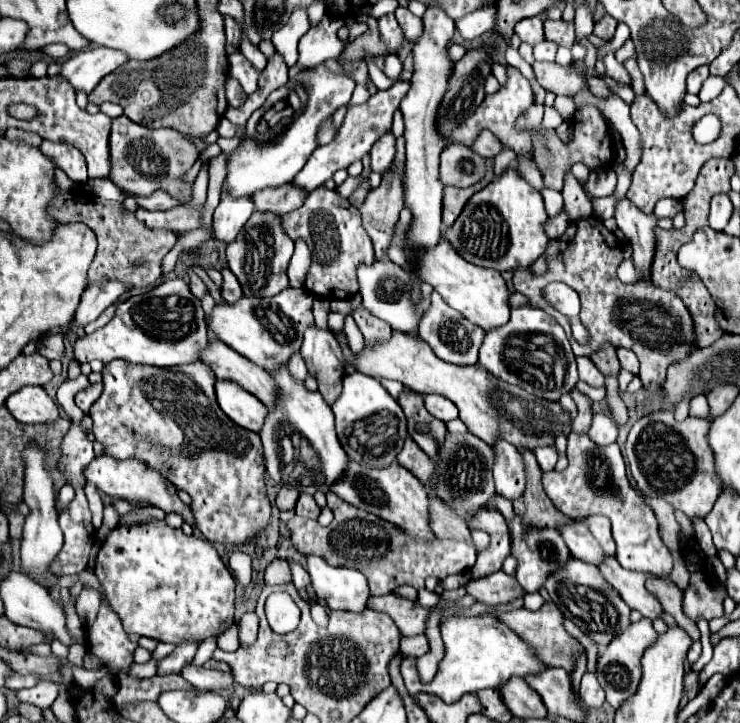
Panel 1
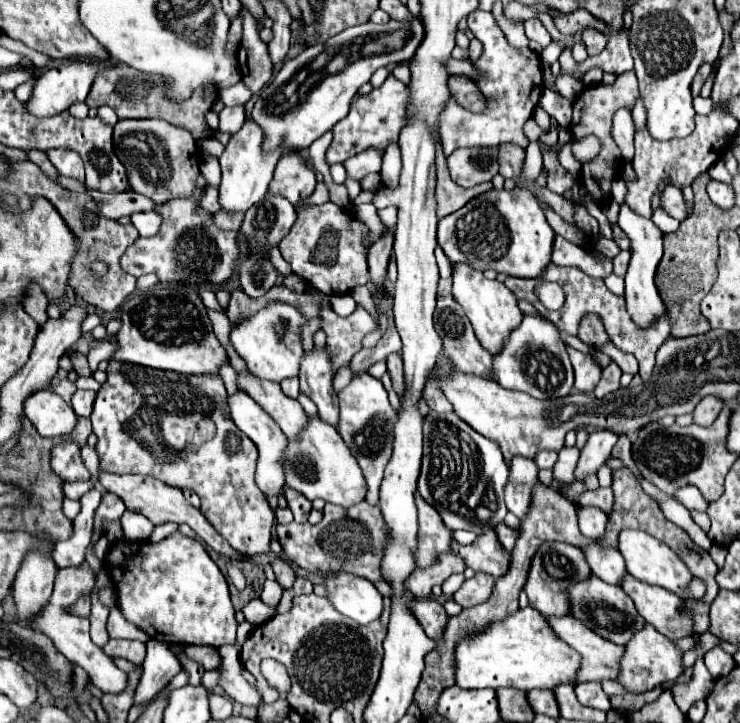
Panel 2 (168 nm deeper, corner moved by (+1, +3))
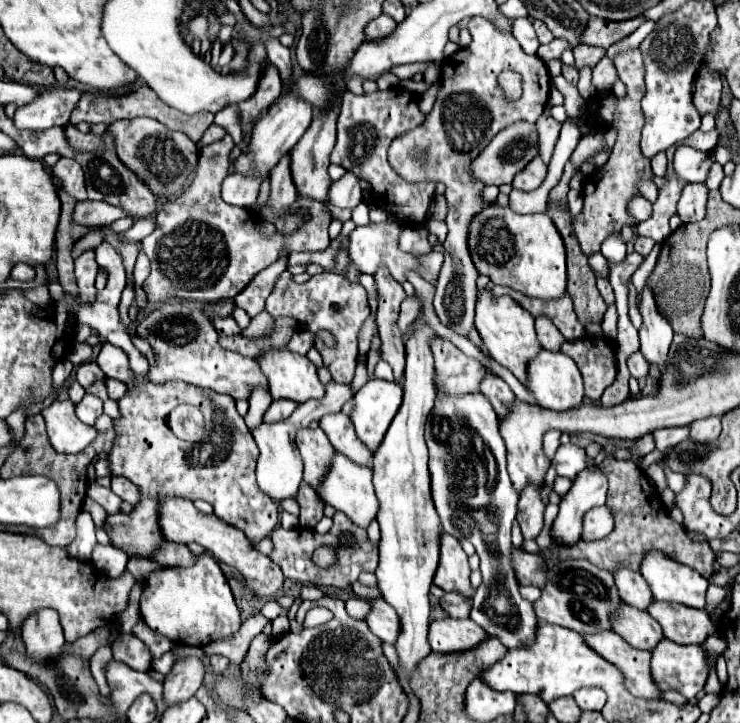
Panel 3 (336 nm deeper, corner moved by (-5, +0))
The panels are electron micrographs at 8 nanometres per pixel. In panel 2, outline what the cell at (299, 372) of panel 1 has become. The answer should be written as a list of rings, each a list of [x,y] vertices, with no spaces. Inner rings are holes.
[[[286,378],[286,380],[280,382],[280,386],[282,386],[282,392],[284,392],[286,396],[290,396],[290,398],[296,398],[298,392],[300,392],[298,378]]]

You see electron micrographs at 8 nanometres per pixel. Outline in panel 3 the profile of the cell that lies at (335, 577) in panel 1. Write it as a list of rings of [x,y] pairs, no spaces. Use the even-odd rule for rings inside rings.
[[[374,599],[370,601],[370,605],[372,605],[372,613],[366,617],[370,631],[378,635],[384,643],[396,645],[396,637],[400,635],[398,613],[384,599]]]

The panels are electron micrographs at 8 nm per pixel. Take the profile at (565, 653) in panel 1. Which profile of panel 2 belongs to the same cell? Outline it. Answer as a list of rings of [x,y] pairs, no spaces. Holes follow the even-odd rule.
[[[546,616],[546,622],[562,642],[568,642],[580,654],[582,660],[576,672],[576,682],[600,682],[602,678],[614,680],[618,676],[618,660],[624,646],[598,636],[572,616]]]

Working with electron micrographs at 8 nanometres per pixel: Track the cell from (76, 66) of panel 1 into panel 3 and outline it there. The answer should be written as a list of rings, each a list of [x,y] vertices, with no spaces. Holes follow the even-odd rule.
[[[42,89],[36,101],[16,109],[12,121],[16,129],[30,131],[42,131],[56,125],[62,127],[68,123],[80,95],[82,93],[76,89]]]

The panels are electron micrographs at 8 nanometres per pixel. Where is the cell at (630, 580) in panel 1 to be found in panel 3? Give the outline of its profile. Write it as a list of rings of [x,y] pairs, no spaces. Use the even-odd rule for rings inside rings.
[[[654,601],[648,613],[662,625],[664,637],[674,643],[704,643],[706,637],[716,633],[716,625],[704,609],[688,609],[684,605]]]

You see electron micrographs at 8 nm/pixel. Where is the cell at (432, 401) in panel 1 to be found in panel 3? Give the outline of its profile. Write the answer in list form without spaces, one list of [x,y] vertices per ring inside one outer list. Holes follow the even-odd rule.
[[[436,337],[432,341],[432,355],[436,363],[436,387],[450,395],[476,393],[484,379],[486,367],[464,355],[454,343]]]

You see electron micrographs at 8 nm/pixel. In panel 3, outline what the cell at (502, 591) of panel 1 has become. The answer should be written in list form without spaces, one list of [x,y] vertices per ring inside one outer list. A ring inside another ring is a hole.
[[[444,593],[444,597],[440,599],[440,607],[452,619],[466,619],[470,609],[472,609],[472,601],[462,597],[462,595],[458,595],[458,593]]]

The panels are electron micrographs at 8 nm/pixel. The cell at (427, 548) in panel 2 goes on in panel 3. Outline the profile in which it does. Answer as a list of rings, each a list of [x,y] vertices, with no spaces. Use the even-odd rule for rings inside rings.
[[[442,535],[442,547],[440,547],[440,565],[434,575],[434,585],[442,591],[456,591],[460,595],[474,595],[474,589],[470,585],[470,565],[468,555],[462,551],[458,539],[452,535]]]

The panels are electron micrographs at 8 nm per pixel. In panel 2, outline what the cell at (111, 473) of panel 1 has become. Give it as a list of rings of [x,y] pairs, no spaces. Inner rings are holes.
[[[100,470],[98,480],[100,480],[100,484],[102,484],[108,492],[120,496],[120,498],[124,500],[124,504],[126,504],[128,510],[146,516],[152,524],[162,524],[162,522],[182,524],[182,522],[184,522],[184,524],[188,524],[210,548],[214,548],[216,552],[224,554],[224,556],[228,556],[228,558],[242,558],[242,554],[234,552],[232,546],[214,530],[214,526],[202,516],[202,512],[200,512],[198,508],[194,508],[192,504],[186,502],[186,498],[182,496],[182,490],[180,490],[180,488],[166,486],[164,482],[160,482],[160,480],[156,480],[156,478],[150,478],[150,476],[132,476],[132,474],[124,476],[124,474],[110,474],[110,472],[104,472],[104,470]]]

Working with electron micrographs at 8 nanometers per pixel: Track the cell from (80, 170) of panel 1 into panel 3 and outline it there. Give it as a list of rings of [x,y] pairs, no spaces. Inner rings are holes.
[[[60,159],[54,167],[52,173],[60,179],[60,189],[68,193],[70,197],[76,197],[76,201],[86,199],[86,185],[84,185],[84,171],[80,165],[72,159]]]

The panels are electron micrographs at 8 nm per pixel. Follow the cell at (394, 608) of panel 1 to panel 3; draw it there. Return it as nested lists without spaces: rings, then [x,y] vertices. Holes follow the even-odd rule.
[[[438,619],[430,625],[430,647],[436,653],[462,653],[484,641],[488,633],[480,629],[472,619]]]

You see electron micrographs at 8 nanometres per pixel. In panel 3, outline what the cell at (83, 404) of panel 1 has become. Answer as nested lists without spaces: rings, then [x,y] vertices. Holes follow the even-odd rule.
[[[84,395],[84,399],[76,405],[76,415],[82,423],[86,425],[94,425],[94,421],[102,415],[102,399],[94,397],[94,395]]]

